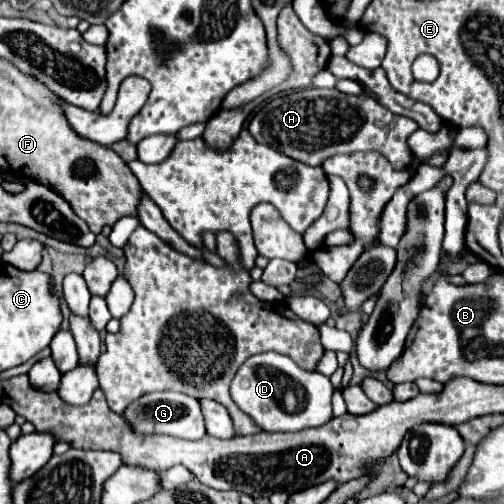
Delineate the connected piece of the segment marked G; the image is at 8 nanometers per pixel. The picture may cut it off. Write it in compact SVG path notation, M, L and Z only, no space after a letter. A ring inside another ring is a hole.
M155 391L143 395L143 399L135 399L123 411L125 421L133 427L139 435L173 435L177 439L201 439L205 435L205 423L201 415L199 401L195 397L175 393L175 391Z

